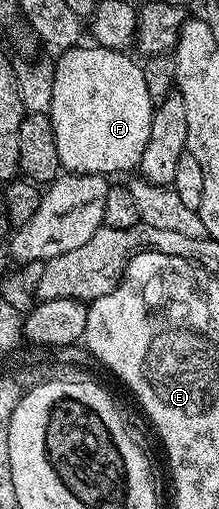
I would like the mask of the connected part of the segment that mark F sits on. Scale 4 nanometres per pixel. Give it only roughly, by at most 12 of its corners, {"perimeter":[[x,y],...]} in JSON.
{"perimeter":[[77,45],[49,117],[69,174],[135,170],[155,104],[125,52]]}

